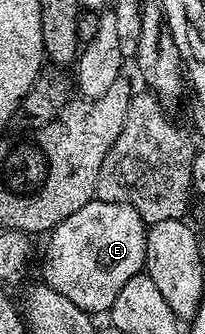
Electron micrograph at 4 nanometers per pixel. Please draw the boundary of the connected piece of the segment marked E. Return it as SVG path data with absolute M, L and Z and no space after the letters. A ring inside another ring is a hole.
M97 197L84 209L76 209L60 225L49 232L46 243L44 281L56 293L64 293L72 305L91 313L109 312L116 293L124 289L132 277L143 274L146 266L146 228L148 224L132 209L132 205L109 203Z

